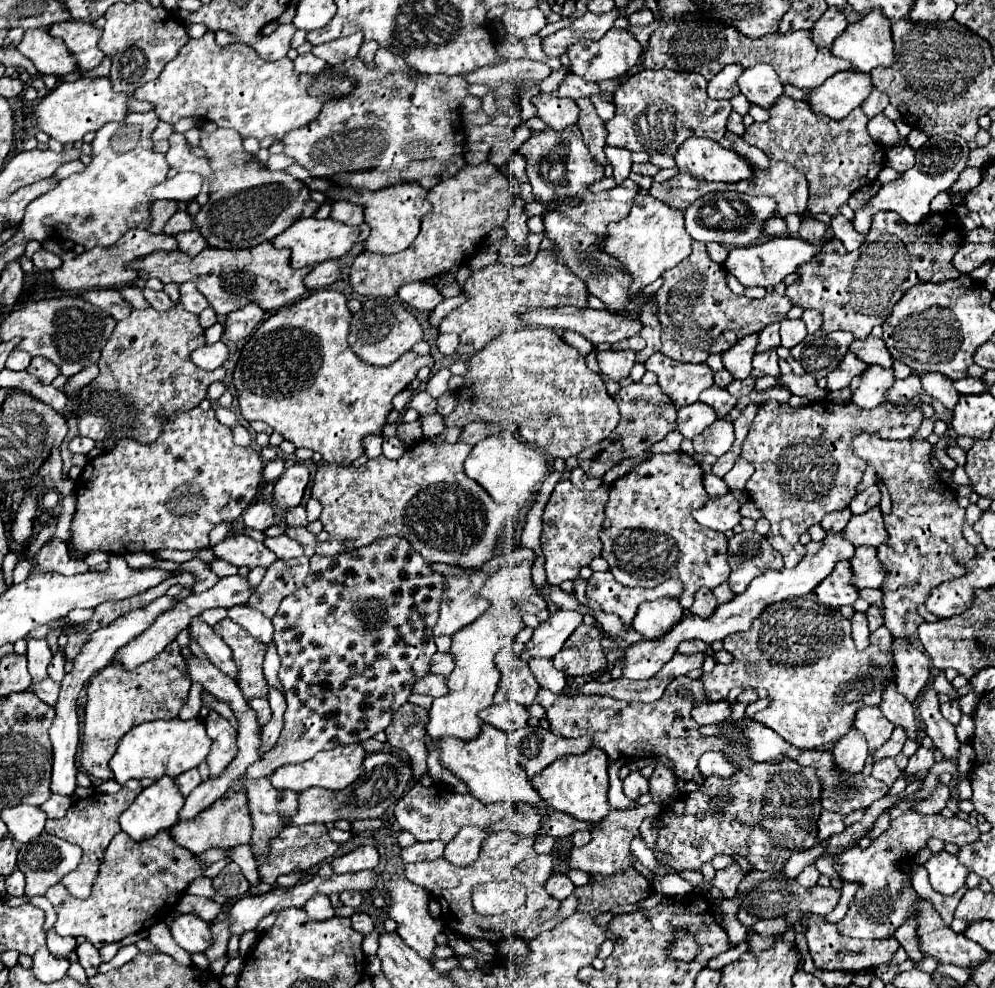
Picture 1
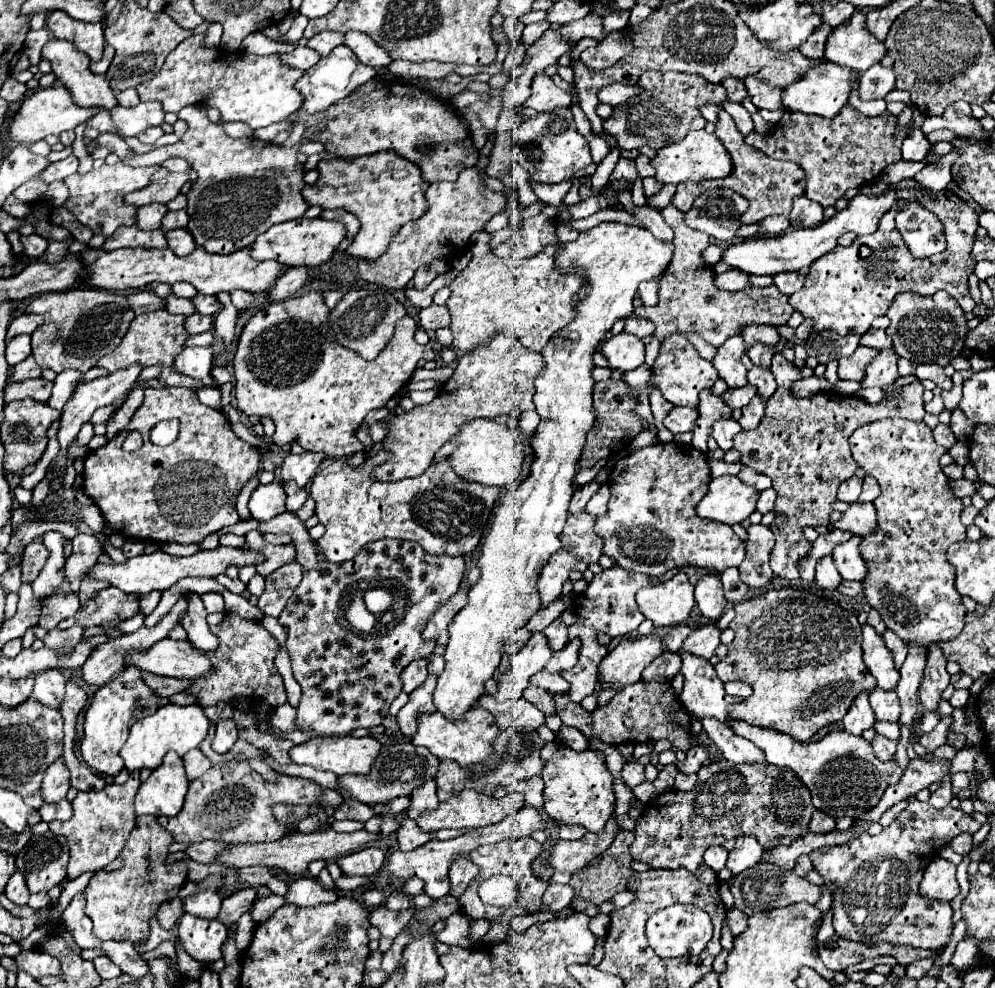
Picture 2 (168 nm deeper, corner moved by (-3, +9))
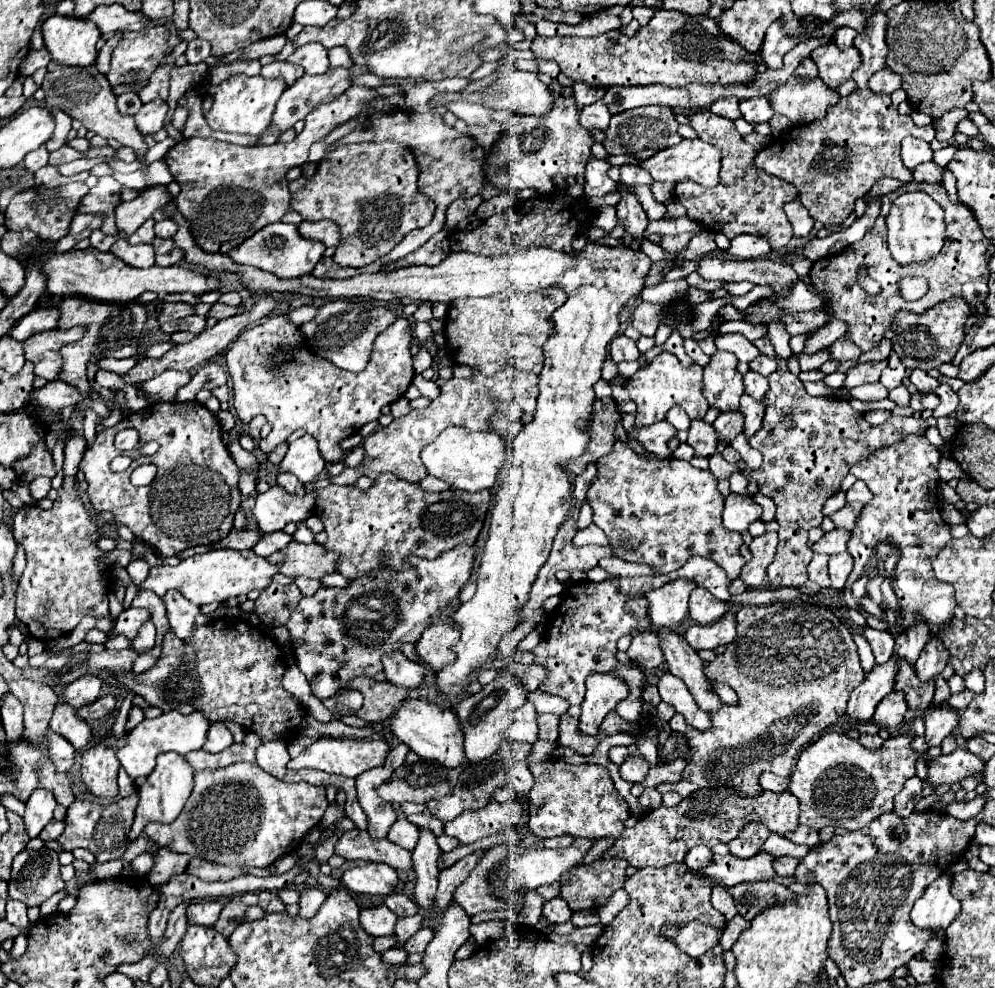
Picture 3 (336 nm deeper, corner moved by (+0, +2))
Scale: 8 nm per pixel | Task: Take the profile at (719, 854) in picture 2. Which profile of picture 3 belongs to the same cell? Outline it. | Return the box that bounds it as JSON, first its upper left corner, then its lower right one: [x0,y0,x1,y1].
[687,846,713,870]

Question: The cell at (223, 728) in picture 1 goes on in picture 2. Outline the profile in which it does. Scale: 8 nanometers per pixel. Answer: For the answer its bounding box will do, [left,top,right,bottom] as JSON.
[212,719,236,753]

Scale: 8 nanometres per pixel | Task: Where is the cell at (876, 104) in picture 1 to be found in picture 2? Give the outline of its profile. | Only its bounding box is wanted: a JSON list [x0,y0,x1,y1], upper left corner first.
[860,65,894,99]

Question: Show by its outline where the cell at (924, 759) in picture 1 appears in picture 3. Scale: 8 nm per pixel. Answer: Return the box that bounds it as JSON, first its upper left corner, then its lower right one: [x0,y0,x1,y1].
[925,708,957,746]

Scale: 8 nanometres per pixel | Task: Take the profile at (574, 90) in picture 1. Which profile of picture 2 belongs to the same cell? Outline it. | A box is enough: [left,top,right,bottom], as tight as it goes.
[598,83,640,107]

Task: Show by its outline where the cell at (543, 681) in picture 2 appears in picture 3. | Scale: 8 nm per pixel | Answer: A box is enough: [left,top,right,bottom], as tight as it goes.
[527,690,569,716]

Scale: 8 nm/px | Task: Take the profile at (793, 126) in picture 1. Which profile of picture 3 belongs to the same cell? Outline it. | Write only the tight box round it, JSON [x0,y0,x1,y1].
[755,12,935,224]

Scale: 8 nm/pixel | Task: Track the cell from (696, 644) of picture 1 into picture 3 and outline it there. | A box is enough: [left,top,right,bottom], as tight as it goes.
[629,632,665,670]

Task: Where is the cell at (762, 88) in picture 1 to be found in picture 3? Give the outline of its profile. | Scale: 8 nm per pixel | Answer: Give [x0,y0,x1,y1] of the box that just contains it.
[739,96,773,124]

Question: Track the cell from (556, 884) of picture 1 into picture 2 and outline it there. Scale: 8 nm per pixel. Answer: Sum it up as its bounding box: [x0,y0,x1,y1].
[538,885,574,913]

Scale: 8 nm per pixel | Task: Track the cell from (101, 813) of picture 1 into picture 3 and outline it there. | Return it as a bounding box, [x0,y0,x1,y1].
[57,792,139,864]

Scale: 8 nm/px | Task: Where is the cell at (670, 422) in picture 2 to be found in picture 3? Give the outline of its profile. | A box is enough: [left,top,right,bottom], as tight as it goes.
[631,420,677,458]

